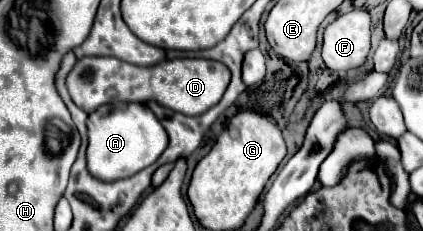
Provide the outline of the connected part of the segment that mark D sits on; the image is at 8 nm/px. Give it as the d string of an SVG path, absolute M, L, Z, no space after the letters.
M83 57L71 69L67 77L67 89L77 107L87 113L93 113L97 107L115 101L155 101L161 107L173 109L183 115L201 115L211 109L223 97L229 85L231 73L219 61L209 59L173 59L161 61L161 65L139 67L123 63L115 57Z

